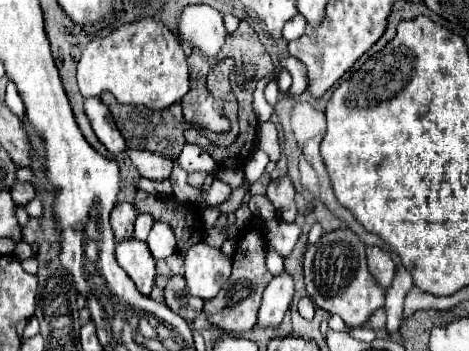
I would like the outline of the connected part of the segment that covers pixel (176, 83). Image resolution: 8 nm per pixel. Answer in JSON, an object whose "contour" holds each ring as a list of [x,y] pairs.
{"contour":[[[140,18],[130,24],[122,24],[104,38],[92,40],[78,62],[78,86],[84,98],[100,96],[102,92],[112,92],[118,102],[132,106],[146,106],[152,110],[164,110],[174,102],[180,102],[182,96],[190,90],[190,70],[186,64],[184,48],[176,34],[172,34],[156,18]]]}

